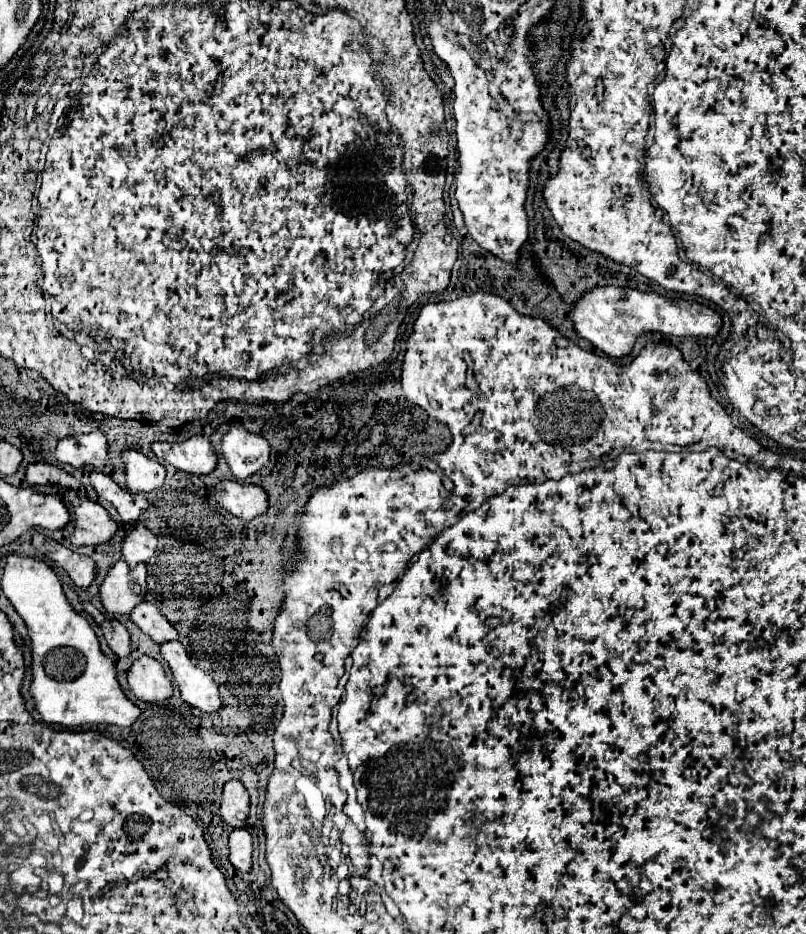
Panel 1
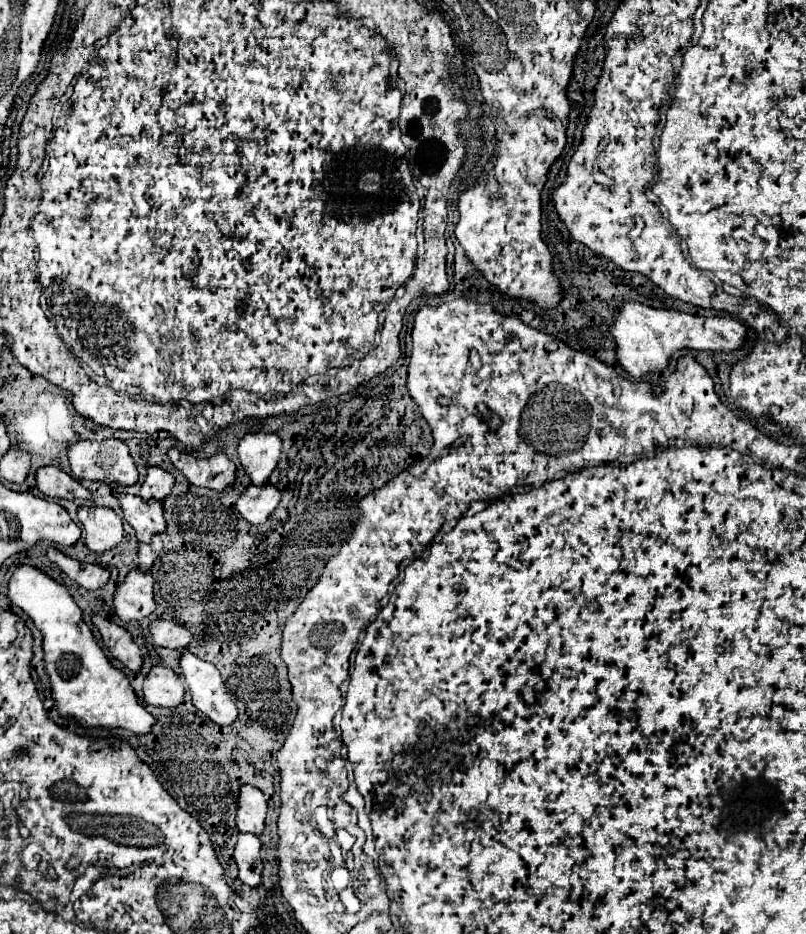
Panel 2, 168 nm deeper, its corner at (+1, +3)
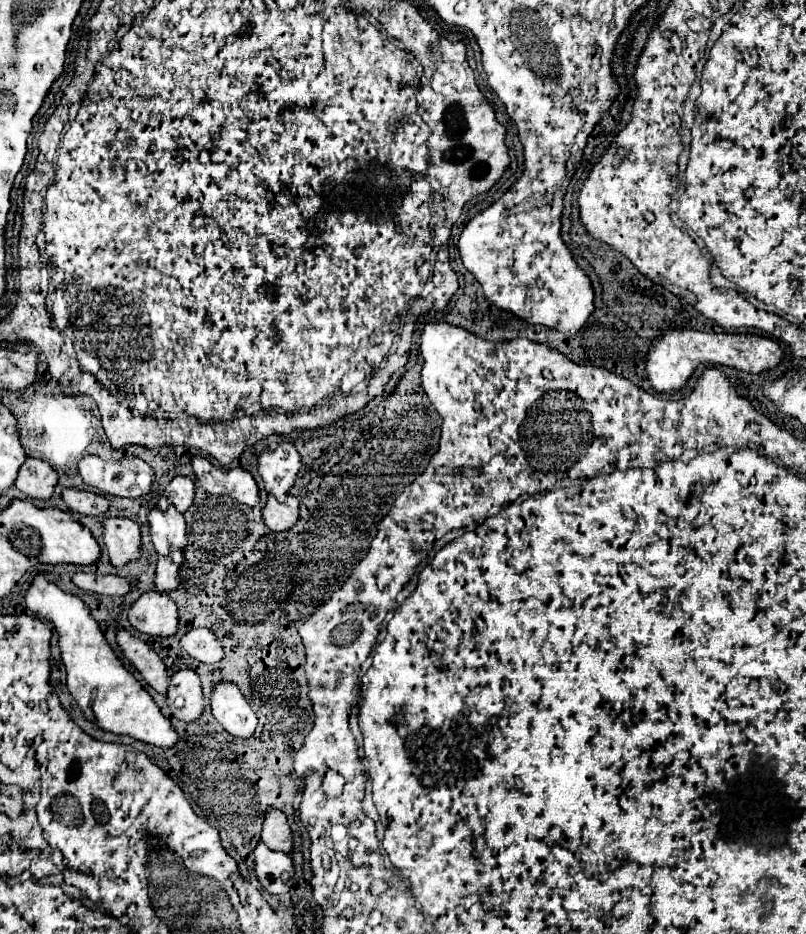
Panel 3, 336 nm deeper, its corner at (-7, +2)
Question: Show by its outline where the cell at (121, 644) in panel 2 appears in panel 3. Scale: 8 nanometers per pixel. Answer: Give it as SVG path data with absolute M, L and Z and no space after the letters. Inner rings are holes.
M127 630L117 632L117 644L121 646L123 654L127 660L141 672L145 682L157 690L159 694L167 696L167 686L169 686L169 674L167 668L161 660L161 656L143 640L131 636Z

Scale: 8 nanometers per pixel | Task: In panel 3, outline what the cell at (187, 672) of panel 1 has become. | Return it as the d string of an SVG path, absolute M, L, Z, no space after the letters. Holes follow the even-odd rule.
M215 684L211 694L211 712L229 734L237 738L251 738L255 734L257 716L235 684Z

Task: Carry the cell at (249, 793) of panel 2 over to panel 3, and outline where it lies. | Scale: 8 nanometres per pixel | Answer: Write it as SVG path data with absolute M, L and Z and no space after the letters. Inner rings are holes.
M271 808L265 816L263 832L261 832L261 842L265 842L271 850L279 852L291 852L293 850L293 834L287 824L287 818L281 810Z

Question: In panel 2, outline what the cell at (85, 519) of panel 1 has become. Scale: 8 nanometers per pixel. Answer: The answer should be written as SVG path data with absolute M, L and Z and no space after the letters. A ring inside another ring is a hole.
M79 507L79 521L85 529L85 545L103 553L115 549L123 539L123 521L107 507Z

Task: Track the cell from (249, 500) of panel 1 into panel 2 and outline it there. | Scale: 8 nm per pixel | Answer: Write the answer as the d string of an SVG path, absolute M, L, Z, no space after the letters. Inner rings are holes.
M249 485L245 493L239 495L235 509L245 517L251 525L261 525L267 521L267 517L273 513L273 509L279 505L279 491L273 485Z

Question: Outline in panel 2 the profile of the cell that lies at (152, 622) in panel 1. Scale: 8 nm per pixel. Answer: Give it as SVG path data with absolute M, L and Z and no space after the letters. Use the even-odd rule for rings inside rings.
M157 619L149 625L149 633L151 633L155 645L169 647L169 649L187 647L191 641L191 633L185 627L171 623L171 621L161 621L161 619Z

